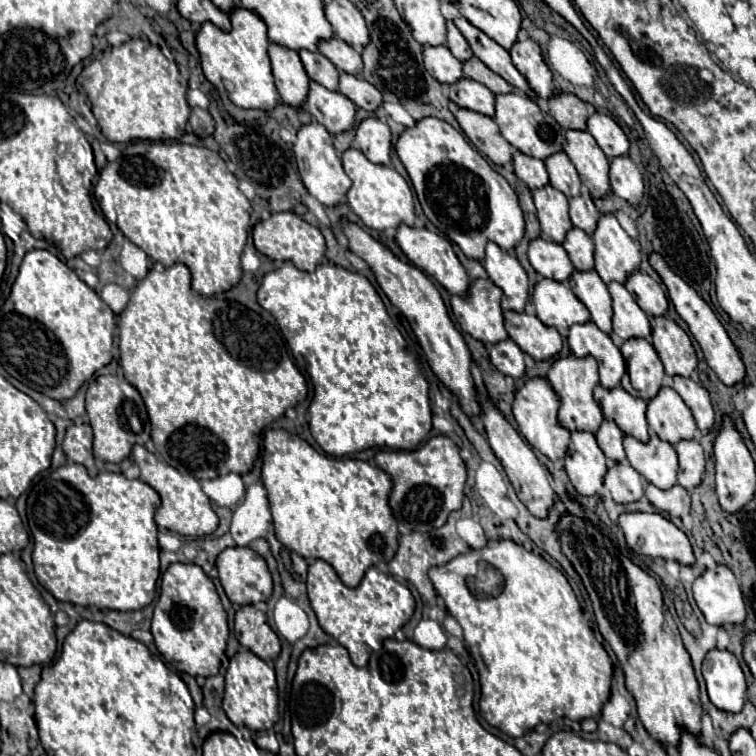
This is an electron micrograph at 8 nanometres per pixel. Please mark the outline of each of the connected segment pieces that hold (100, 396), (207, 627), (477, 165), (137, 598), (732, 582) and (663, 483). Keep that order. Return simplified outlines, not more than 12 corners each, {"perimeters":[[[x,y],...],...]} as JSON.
{"perimeters":[[[121,374],[87,388],[93,456],[125,460],[151,440],[141,394]],[[175,562],[151,632],[179,672],[215,676],[229,624],[213,580]],[[419,120],[395,152],[425,216],[469,258],[509,252],[515,190],[451,124]],[[67,462],[27,498],[57,600],[141,610],[159,494]],[[729,566],[707,568],[693,596],[709,624],[745,620]],[[659,436],[623,438],[629,464],[657,488],[677,482],[677,452]]]}

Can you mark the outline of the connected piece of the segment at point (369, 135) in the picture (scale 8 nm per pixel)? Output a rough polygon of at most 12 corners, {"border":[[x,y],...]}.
{"border":[[379,118],[357,126],[355,148],[389,164],[391,132]]}

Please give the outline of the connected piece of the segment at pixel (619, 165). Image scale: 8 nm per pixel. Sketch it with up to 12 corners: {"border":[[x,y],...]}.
{"border":[[629,156],[611,162],[613,192],[639,206],[643,176]]}

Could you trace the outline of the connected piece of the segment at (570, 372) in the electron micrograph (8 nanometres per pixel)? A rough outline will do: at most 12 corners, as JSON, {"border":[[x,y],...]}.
{"border":[[593,356],[557,358],[547,380],[561,396],[559,424],[595,432],[603,412]]}

